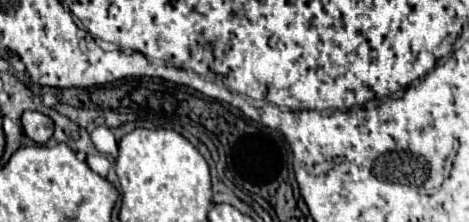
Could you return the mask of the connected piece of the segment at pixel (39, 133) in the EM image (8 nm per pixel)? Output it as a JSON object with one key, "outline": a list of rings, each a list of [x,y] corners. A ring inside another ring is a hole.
{"outline":[[[25,111],[23,117],[23,131],[37,143],[47,143],[53,135],[53,121],[51,117],[39,113],[39,111]]]}

